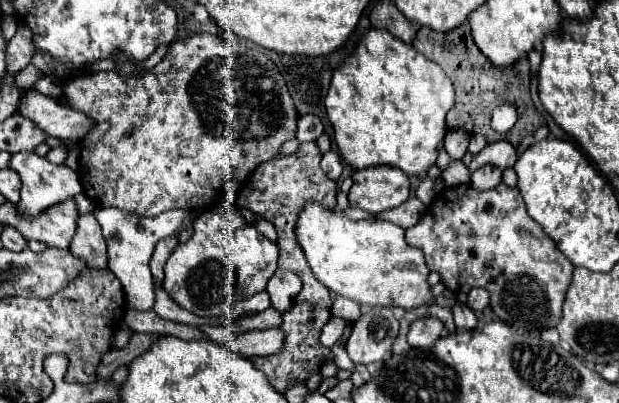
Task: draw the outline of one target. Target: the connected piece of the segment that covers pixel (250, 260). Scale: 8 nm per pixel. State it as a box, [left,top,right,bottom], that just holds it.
[228,226,278,298]

